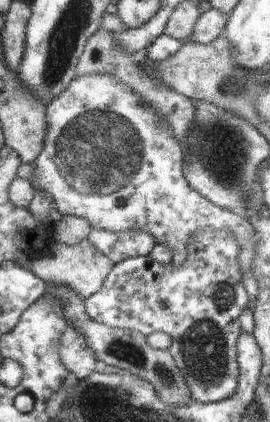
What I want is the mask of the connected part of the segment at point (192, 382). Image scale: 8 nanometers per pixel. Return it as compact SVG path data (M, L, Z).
M205 227L191 235L188 241L188 255L179 267L162 265L152 258L133 257L115 263L103 286L84 299L87 314L98 323L109 328L117 327L139 331L143 336L152 331L167 333L172 338L168 352L187 383L190 398L202 403L218 403L229 398L238 387L238 362L236 344L242 333L240 314L251 304L242 283L242 272L238 263L241 252L239 243L232 232L216 231Z

